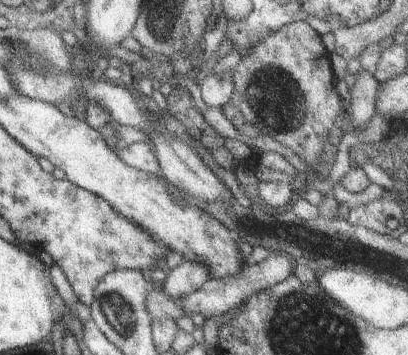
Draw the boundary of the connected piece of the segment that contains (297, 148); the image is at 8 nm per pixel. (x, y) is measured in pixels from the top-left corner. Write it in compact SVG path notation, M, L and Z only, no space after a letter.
M305 20L283 25L251 46L233 69L234 87L228 103L241 113L249 132L268 135L273 141L289 149L293 155L297 155L307 167L315 167L315 163L321 161L321 157L325 157L323 146L343 109L342 99L336 87L338 79L319 33Z

